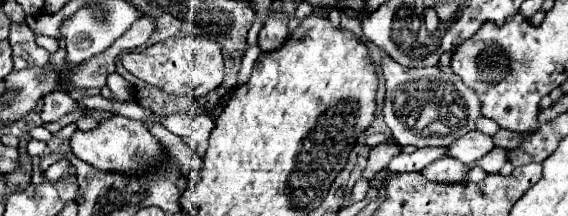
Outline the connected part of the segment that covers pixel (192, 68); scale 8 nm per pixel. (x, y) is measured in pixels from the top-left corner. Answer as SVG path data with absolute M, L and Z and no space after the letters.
M204 36L168 38L164 42L156 42L142 50L126 52L122 56L122 64L136 78L152 86L158 86L168 94L190 94L196 98L216 90L224 76L222 48Z

